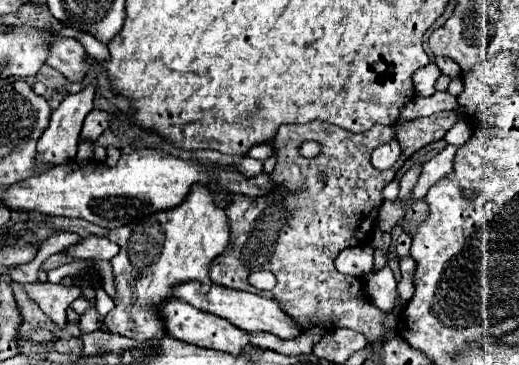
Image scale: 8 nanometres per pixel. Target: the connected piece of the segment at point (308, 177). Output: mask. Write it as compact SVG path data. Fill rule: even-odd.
M440 112L440 114L432 114L428 118L416 118L410 120L406 124L402 124L402 128L396 132L392 126L374 126L366 132L354 134L348 132L340 126L322 122L322 120L312 120L306 124L284 124L280 126L276 138L274 138L274 148L276 148L276 168L270 174L276 180L276 188L272 194L264 196L264 198L256 198L250 200L246 196L232 196L234 202L226 208L226 216L228 216L228 224L230 224L230 250L224 250L210 266L210 278L214 284L224 286L224 288L232 288L232 290L244 290L244 292L252 292L254 288L248 284L248 274L254 270L270 270L276 276L276 288L264 292L258 290L262 296L266 298L274 298L280 302L282 310L292 316L298 326L302 330L310 330L318 324L324 324L326 328L334 330L334 328L352 328L360 334L364 334L370 342L382 338L388 340L392 338L396 332L384 330L384 312L380 308L376 308L370 300L366 300L366 292L364 292L364 284L360 278L354 276L344 276L336 270L334 260L336 256L352 246L358 244L368 244L372 230L376 228L376 220L378 220L378 208L382 206L382 188L394 180L396 172L400 170L400 166L420 148L442 140L444 134L458 122L458 114L454 112ZM392 138L398 138L398 144L402 148L402 156L400 160L394 164L394 168L390 168L388 172L380 172L372 166L370 162L370 154L382 146L388 144ZM306 140L316 140L322 144L322 152L316 158L302 158L298 154L298 148L302 146L302 142Z

